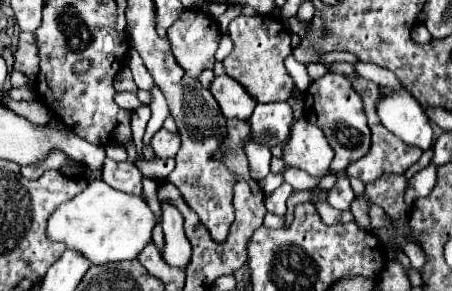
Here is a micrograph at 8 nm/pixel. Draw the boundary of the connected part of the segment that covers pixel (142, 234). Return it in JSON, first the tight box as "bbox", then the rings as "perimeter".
{"bbox":[47,180,155,264],"perimeter":[[[103,180],[89,182],[89,186],[75,198],[63,202],[47,220],[47,238],[65,244],[69,250],[83,254],[91,264],[109,264],[133,260],[151,240],[155,214],[141,196],[125,194],[111,188]]]}

